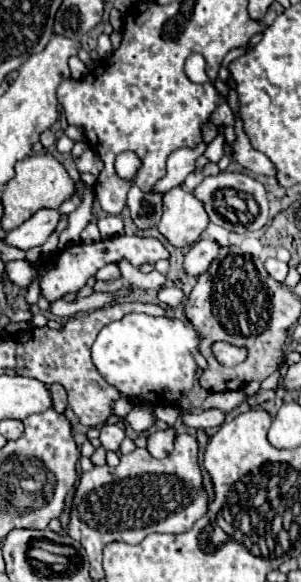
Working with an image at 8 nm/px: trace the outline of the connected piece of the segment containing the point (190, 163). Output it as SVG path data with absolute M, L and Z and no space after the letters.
M199 144L197 148L179 148L167 158L167 174L159 180L159 184L153 188L153 192L165 192L173 186L179 186L187 174L195 170L197 158L205 152L205 144Z

